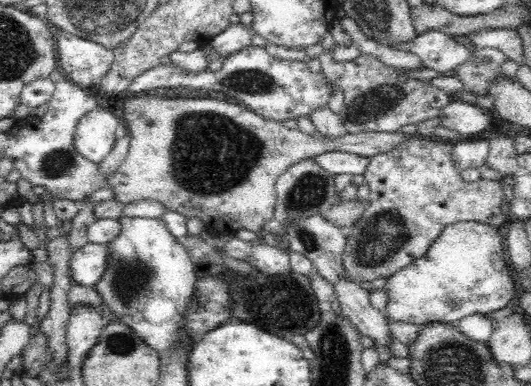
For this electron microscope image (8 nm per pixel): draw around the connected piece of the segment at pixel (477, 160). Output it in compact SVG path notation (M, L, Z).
M484 136L468 140L459 138L454 142L451 154L460 175L463 171L478 170L487 161L489 140Z

